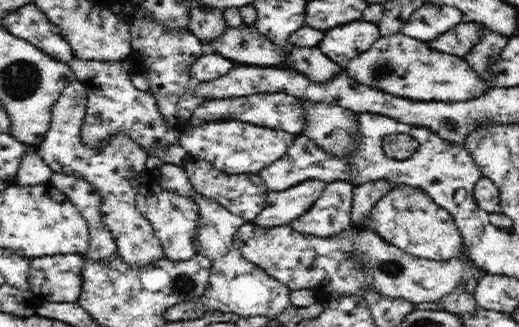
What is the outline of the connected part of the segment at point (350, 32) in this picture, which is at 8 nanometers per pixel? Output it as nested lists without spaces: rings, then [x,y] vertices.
[[[360,19],[329,29],[318,46],[332,61],[345,66],[381,37],[378,23]]]

